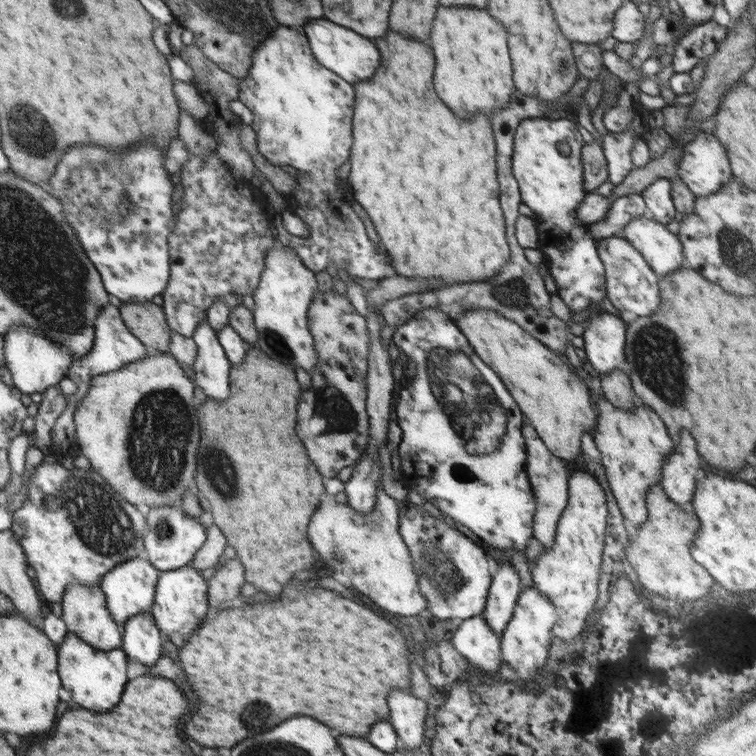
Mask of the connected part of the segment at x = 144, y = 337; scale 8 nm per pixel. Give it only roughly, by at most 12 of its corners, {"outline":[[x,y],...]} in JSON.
{"outline":[[122,303],[122,319],[143,344],[170,352],[163,306]]}

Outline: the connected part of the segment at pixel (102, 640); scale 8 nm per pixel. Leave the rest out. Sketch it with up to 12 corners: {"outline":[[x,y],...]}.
{"outline":[[102,585],[64,594],[68,629],[99,650],[124,645]]}

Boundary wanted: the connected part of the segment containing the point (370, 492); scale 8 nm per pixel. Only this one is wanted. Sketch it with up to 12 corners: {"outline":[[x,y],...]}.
{"outline":[[361,453],[345,481],[347,504],[373,510],[379,461]]}

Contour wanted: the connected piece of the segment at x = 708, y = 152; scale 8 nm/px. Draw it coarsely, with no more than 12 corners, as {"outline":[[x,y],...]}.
{"outline":[[702,130],[677,176],[695,197],[733,179],[723,147]]}

